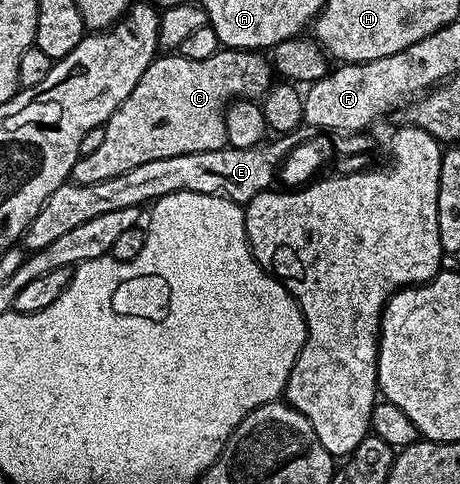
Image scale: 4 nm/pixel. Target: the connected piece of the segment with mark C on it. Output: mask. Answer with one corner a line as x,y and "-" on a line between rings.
221,50
210,58
195,60
179,54
160,54
152,65
138,78
138,86
114,110
104,125
104,137
94,154
86,154
72,168
71,183
89,184
118,178
142,162
155,162
158,158
174,158
178,154
194,154
202,150
218,150
227,145
224,111
237,98
260,98
274,83
274,69
267,55
256,50

